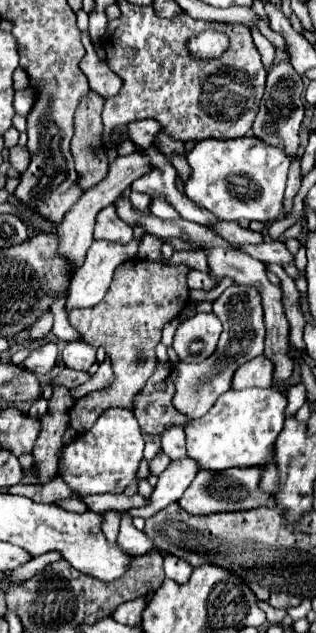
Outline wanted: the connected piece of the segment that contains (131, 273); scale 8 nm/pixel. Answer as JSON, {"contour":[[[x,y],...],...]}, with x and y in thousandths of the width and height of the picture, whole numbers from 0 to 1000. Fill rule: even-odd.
{"contour":[[[411,411],[361,430],[354,458],[335,471],[291,487],[247,487],[215,496],[222,515],[253,528],[253,537],[310,550],[335,550],[335,562],[354,572],[367,603],[335,613],[291,619],[247,632],[222,648],[222,673],[259,686],[297,673],[297,664],[335,645],[411,645],[424,648],[424,626],[449,619],[449,607],[487,591],[494,559],[487,550],[513,534],[513,518],[551,506],[576,487],[601,477],[601,455],[589,449],[601,423],[589,417],[500,417],[481,411]],[[437,559],[462,562],[462,572],[437,575]]]}

